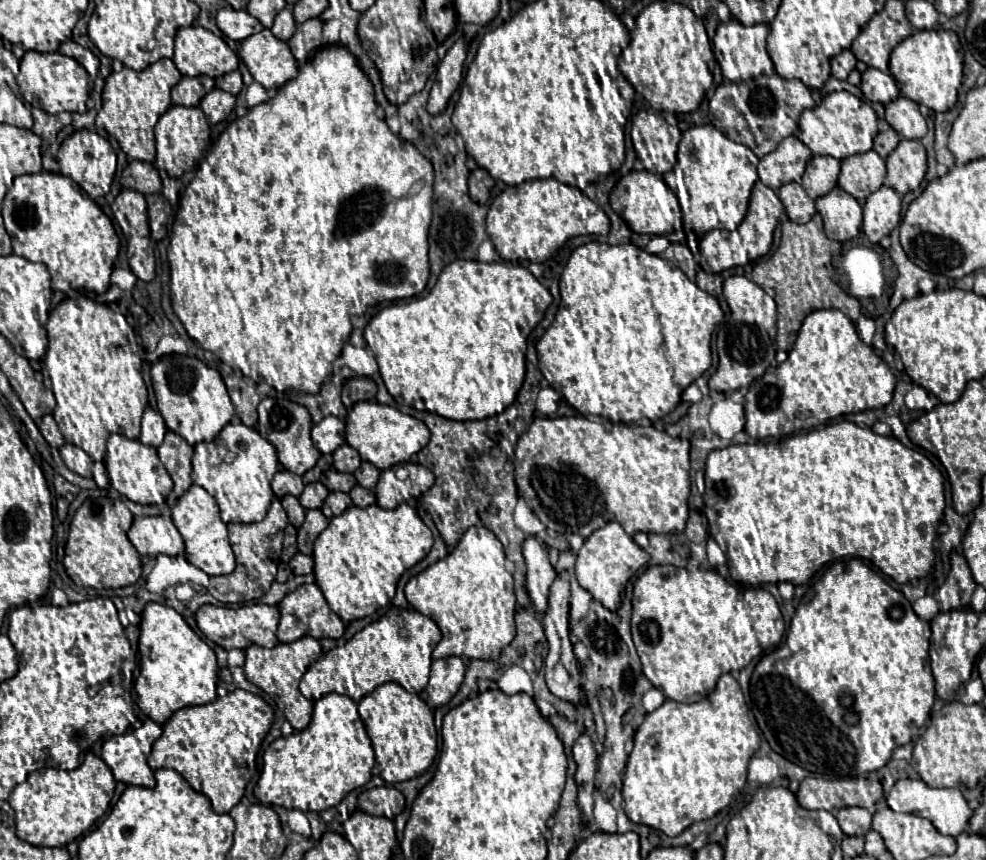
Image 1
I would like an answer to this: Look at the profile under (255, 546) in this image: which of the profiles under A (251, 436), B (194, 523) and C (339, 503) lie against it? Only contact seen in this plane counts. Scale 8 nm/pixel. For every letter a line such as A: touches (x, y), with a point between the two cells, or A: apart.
A: touches (258, 520)
B: touches (232, 553)
C: apart

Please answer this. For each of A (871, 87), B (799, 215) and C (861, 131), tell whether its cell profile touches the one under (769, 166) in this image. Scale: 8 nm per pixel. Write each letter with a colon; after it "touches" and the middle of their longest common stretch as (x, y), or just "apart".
A: apart
B: touches (788, 182)
C: touches (804, 143)

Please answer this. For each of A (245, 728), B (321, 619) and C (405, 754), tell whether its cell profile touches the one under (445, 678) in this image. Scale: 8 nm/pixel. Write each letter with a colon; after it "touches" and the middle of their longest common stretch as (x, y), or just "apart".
A: apart
B: apart
C: touches (428, 704)

